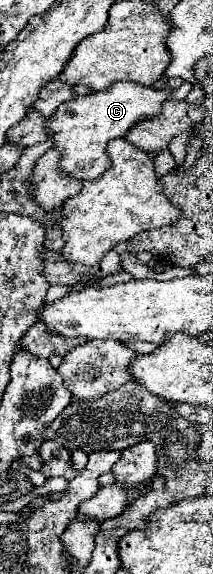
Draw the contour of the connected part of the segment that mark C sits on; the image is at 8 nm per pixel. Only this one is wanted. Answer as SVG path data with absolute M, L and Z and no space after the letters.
M131 81L113 83L107 91L97 91L91 95L79 95L67 103L61 103L47 119L47 131L53 133L55 147L63 151L61 169L77 179L95 179L111 167L107 157L107 143L117 137L125 137L131 127L139 121L157 117L163 103L169 99L173 89L155 89Z

